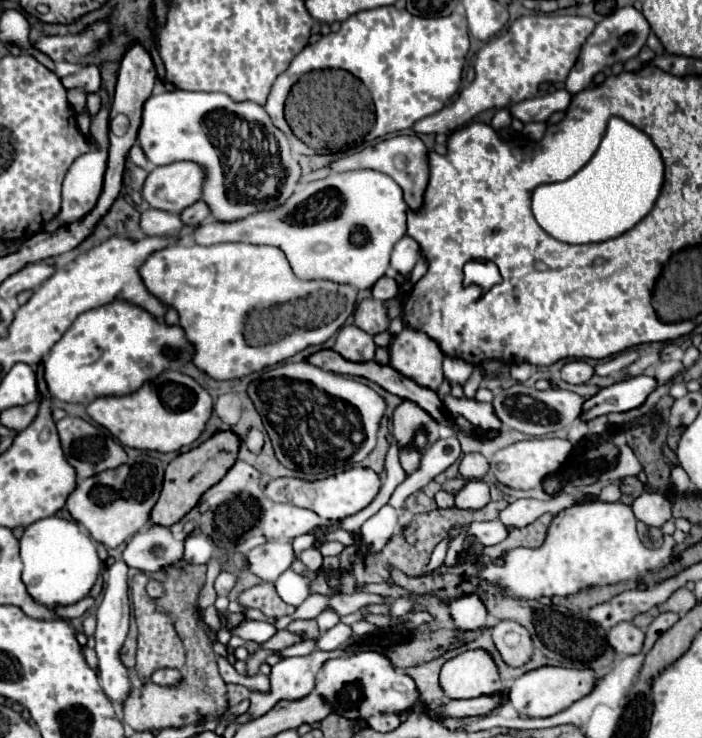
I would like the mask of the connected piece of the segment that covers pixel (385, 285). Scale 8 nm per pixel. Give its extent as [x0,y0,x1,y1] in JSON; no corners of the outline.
[373,276,399,302]

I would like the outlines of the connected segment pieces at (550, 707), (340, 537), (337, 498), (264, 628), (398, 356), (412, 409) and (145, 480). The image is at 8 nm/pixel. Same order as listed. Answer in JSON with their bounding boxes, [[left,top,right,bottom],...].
[[507,666,597,718],[315,530,355,546],[265,466,381,520],[231,618,277,644],[389,326,443,390],[393,400,439,446],[67,450,171,548]]

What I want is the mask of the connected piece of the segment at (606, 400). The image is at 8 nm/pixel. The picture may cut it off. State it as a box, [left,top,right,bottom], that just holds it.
[581,376,657,422]

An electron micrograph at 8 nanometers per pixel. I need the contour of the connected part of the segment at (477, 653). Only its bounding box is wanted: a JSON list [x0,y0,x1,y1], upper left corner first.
[439,648,505,698]

